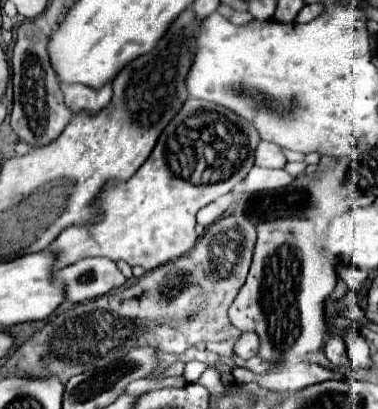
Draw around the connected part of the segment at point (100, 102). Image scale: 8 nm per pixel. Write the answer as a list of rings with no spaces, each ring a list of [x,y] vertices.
[[[61,83],[61,91],[65,95],[65,103],[67,107],[71,107],[73,113],[79,113],[81,109],[89,111],[89,113],[97,113],[99,109],[107,107],[107,103],[111,101],[111,83],[103,85],[101,89],[93,89],[87,85],[67,85]]]

